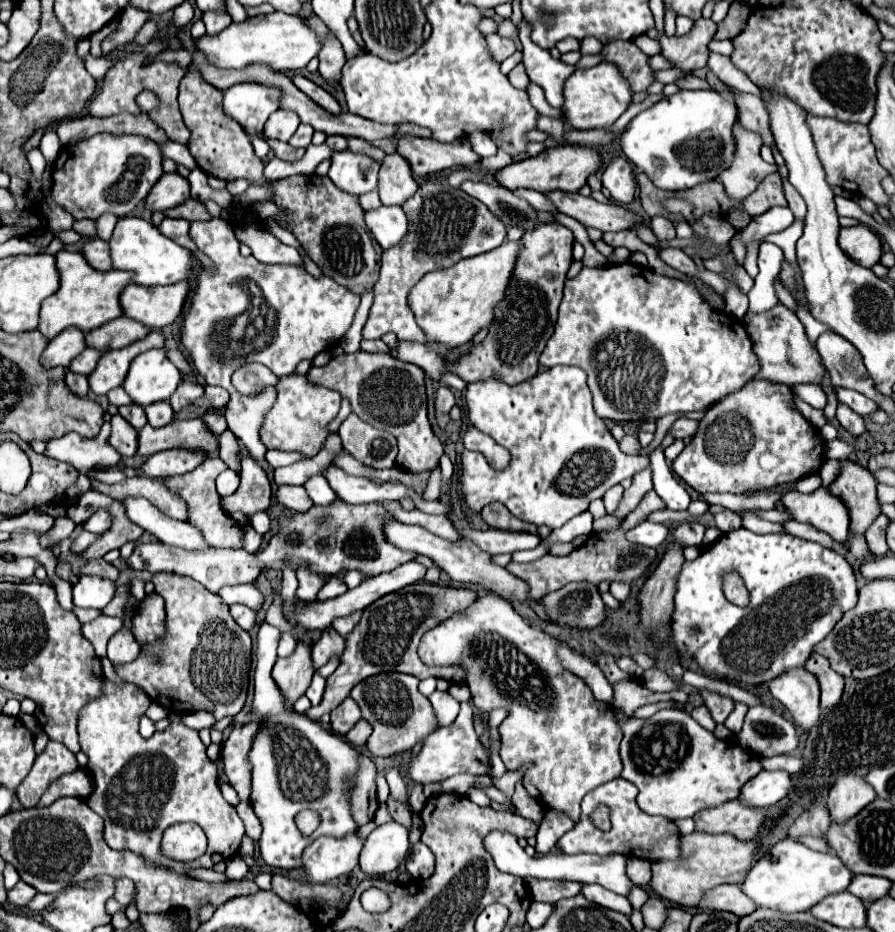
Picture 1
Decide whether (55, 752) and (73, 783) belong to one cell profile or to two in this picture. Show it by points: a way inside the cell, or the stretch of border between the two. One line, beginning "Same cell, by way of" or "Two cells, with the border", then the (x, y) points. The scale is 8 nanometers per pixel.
Two cells, with the border (37, 807), (40, 798), (43, 797), (43, 795), (49, 790), (49, 787), (54, 782), (58, 781), (58, 778), (74, 773), (76, 770), (79, 769)

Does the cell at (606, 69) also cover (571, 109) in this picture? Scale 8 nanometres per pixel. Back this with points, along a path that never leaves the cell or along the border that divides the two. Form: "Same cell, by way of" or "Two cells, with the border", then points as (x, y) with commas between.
Same cell, by way of (592, 82)

